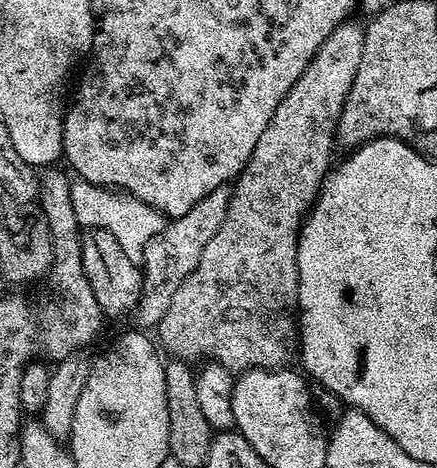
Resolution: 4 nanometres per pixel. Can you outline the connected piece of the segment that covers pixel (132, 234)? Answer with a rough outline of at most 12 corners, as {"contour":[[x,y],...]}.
{"contour":[[71,181],[75,220],[141,262],[164,214],[116,188]]}

